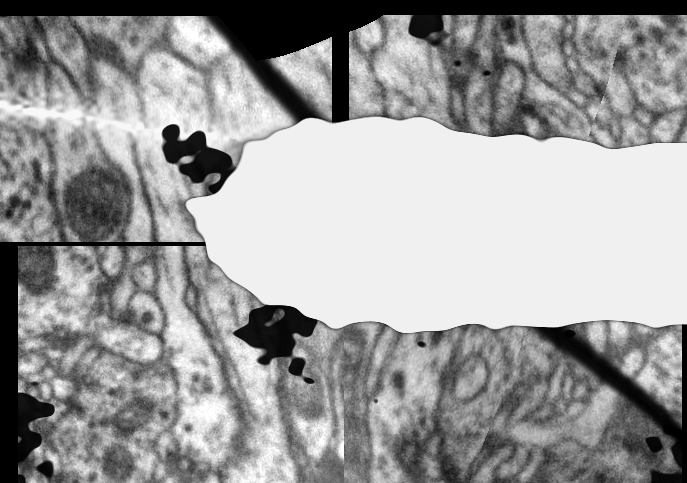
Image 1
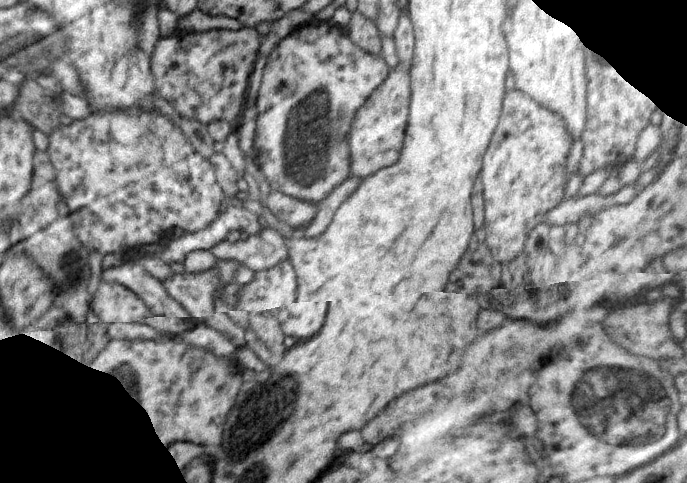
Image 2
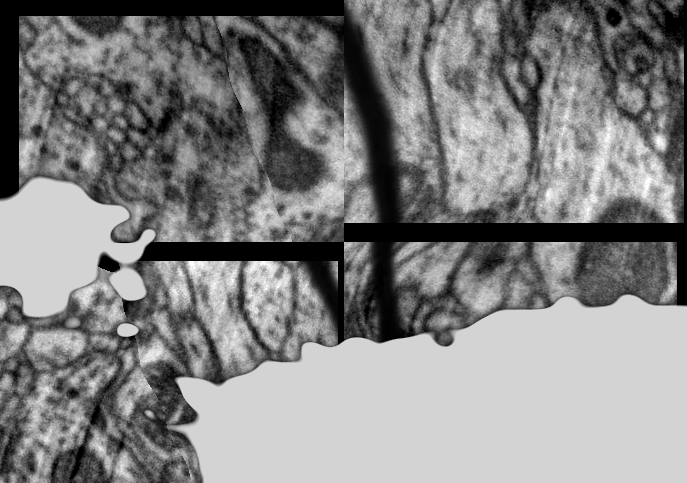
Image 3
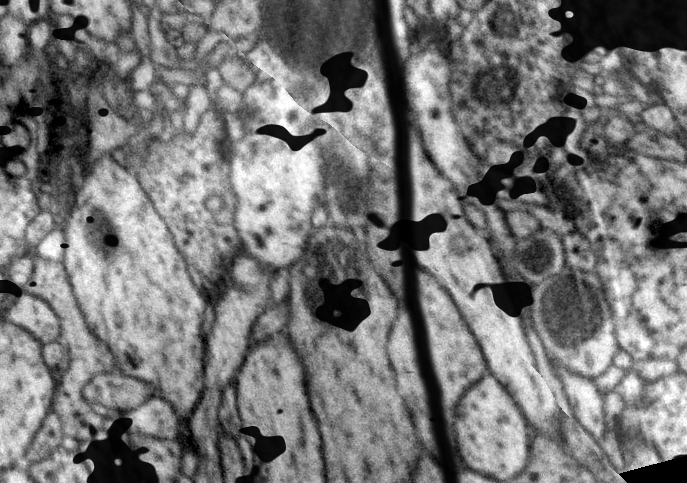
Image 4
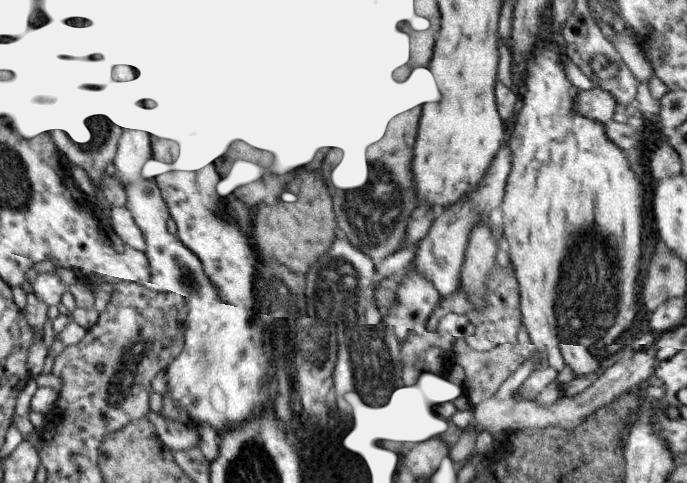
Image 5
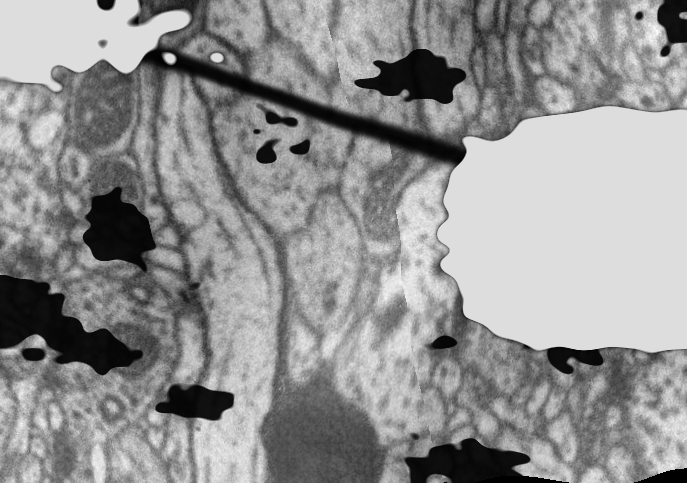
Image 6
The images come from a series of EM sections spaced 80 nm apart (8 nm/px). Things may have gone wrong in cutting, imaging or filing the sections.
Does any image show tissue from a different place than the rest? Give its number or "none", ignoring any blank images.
2

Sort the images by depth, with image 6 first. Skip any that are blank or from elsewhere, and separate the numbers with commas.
6, 4, 1, 5, 3

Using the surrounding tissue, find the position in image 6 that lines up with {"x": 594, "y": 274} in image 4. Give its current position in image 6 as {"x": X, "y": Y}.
{"x": 62, "y": 149}

